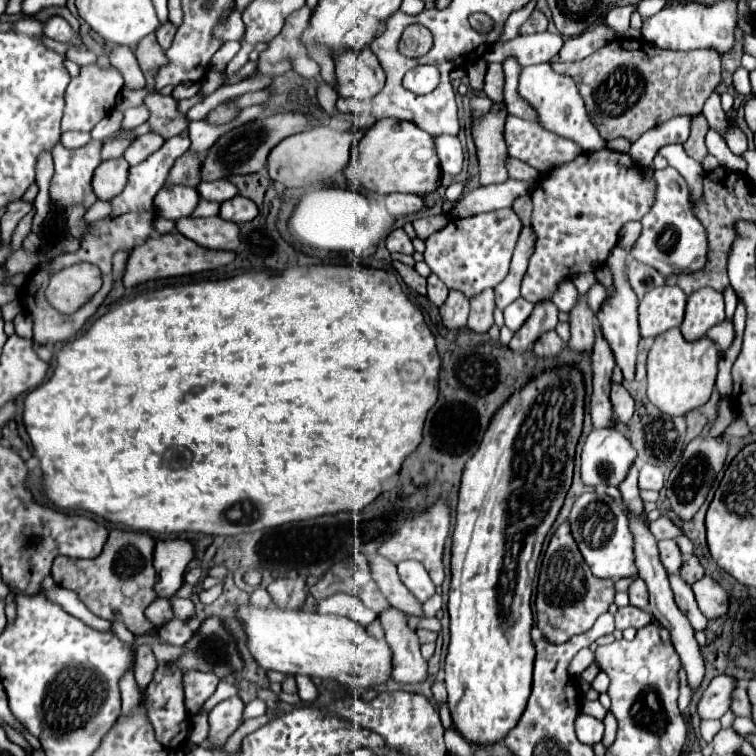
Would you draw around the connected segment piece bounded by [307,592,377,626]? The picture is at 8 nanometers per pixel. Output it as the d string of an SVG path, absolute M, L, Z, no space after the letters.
M337 592L329 598L323 598L323 600L319 600L316 610L307 612L347 616L351 620L357 620L361 626L369 626L373 620L377 620L377 614L373 610L365 608L365 604L361 604L359 598L355 598L353 594L347 594L347 592Z

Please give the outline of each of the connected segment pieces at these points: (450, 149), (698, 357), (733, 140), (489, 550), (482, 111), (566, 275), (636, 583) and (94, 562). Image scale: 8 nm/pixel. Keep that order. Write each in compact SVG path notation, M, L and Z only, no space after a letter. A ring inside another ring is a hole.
M435 136L437 154L441 160L443 174L457 178L463 172L463 148L457 136Z
M679 328L663 332L655 338L647 358L647 396L653 406L669 416L685 416L689 410L703 406L715 386L719 350L709 338L685 342Z
M733 124L733 132L729 132L729 136L725 136L725 140L735 156L741 156L747 150L747 138L735 124Z
M557 368L541 374L497 412L473 460L465 464L451 550L451 642L445 658L445 686L453 726L475 746L493 746L505 740L517 726L529 700L535 660L535 644L531 640L533 572L541 544L571 486L575 444L583 426L583 396L581 372ZM533 552L535 562L529 572L527 562L533 558Z
M475 94L475 96L471 96L471 98L469 98L471 114L473 114L475 118L481 118L481 116L485 116L485 114L489 112L491 104L493 104L493 102L491 102L487 96L481 96L481 94Z
M599 150L599 152L583 152L571 162L565 162L553 168L541 182L537 182L535 192L531 192L533 200L533 220L531 226L537 234L535 252L529 260L529 270L521 284L521 296L533 304L551 302L557 288L565 282L575 278L577 274L595 272L599 266L605 264L609 252L617 244L619 230L627 222L641 220L651 206L655 204L655 178L647 178L643 168L639 168L629 154L613 152L613 150Z
M637 576L633 582L631 582L631 586L629 586L629 590L627 590L627 594L629 594L629 600L631 600L631 604L633 606L637 606L637 608L643 608L643 610L649 610L649 598L647 598L647 588L645 588L645 582Z
M111 530L103 552L91 560L77 560L59 556L53 562L51 576L57 586L77 592L81 602L99 618L123 622L129 632L147 634L153 626L145 618L145 608L155 600L155 568L153 568L155 540L145 532Z

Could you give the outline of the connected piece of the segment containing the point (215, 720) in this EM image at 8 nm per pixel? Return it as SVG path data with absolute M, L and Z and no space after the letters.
M233 696L233 698L219 702L209 712L209 726L211 726L209 738L217 744L217 748L221 748L225 744L225 740L239 728L243 708L245 708L245 704L241 702L241 698Z

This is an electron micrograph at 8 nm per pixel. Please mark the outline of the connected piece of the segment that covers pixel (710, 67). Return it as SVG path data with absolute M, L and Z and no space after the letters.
M615 38L583 60L569 62L569 64L561 64L561 62L553 64L553 70L557 74L563 74L575 80L579 94L585 100L589 118L605 140L625 136L631 142L635 142L643 132L653 128L655 122L701 112L705 100L711 96L713 88L721 80L721 56L713 48L673 52L673 50L657 48L655 44L649 44L643 38Z

